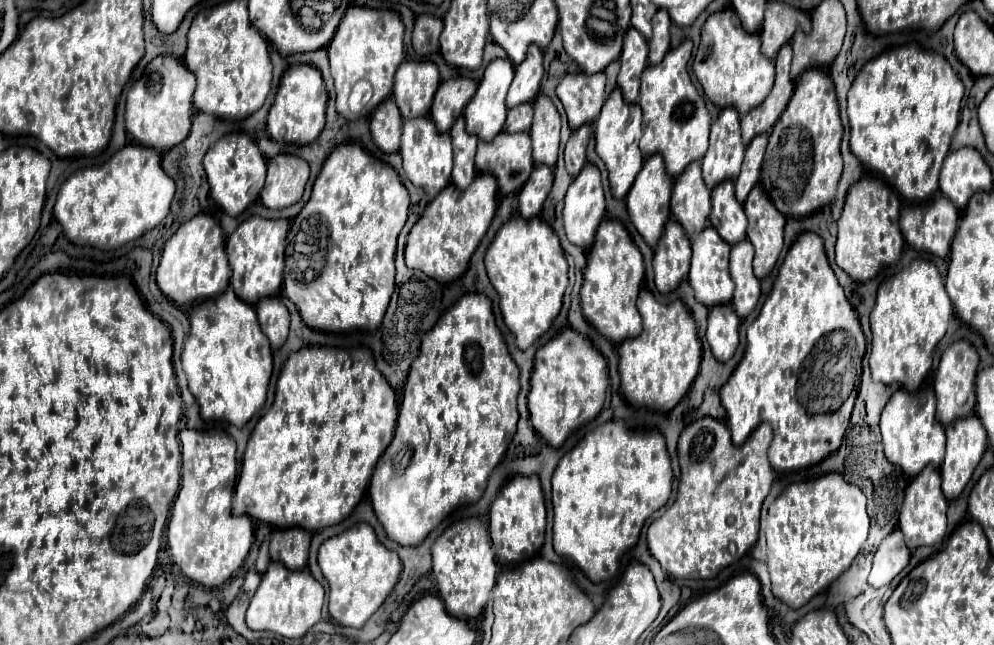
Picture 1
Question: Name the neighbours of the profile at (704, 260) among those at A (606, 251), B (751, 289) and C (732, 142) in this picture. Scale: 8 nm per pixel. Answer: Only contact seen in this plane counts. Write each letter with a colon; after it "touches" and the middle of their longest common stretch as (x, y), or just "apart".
A: apart
B: touches (730, 274)
C: apart

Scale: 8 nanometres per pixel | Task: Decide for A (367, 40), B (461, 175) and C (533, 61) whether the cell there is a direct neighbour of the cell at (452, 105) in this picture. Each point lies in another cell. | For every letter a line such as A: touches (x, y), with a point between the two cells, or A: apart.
A: apart
B: touches (454, 121)
C: apart

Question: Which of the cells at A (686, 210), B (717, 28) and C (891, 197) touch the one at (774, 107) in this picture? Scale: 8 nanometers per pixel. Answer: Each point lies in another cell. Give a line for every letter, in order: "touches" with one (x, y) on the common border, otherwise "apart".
A: apart
B: touches (768, 92)
C: apart

